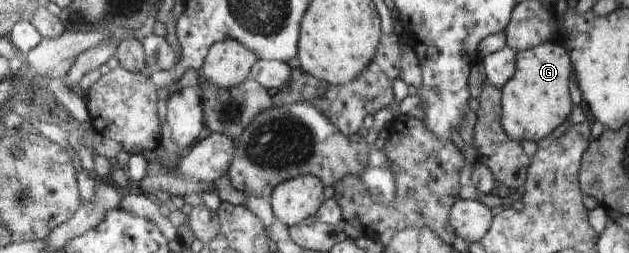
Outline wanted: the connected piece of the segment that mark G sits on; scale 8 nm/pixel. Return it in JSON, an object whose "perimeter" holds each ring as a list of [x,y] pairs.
{"perimeter":[[[547,41],[529,50],[516,51],[515,72],[511,80],[500,88],[501,124],[514,141],[534,140],[538,143],[569,118],[573,108],[569,96],[571,61],[563,45],[553,41]]]}

